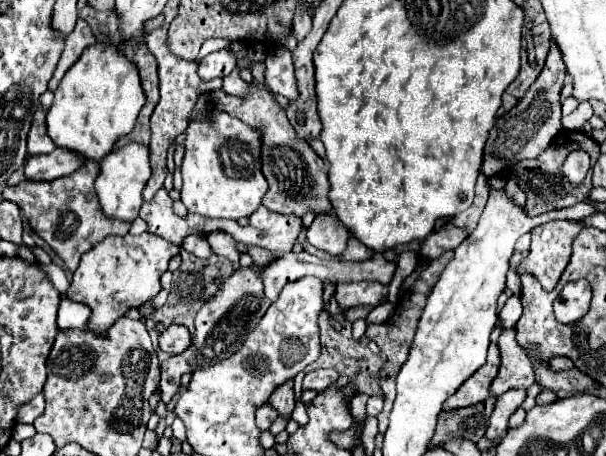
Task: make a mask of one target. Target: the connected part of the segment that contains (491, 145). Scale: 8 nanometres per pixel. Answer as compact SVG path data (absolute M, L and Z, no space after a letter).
M551 42L549 56L545 60L545 66L539 74L539 78L529 86L525 96L519 100L519 104L509 110L505 116L497 118L497 124L493 126L487 144L485 144L485 158L483 158L483 172L485 176L501 174L507 166L521 162L525 158L537 158L563 130L561 126L561 88L563 80L567 76L567 66L563 62L561 50L555 42Z

